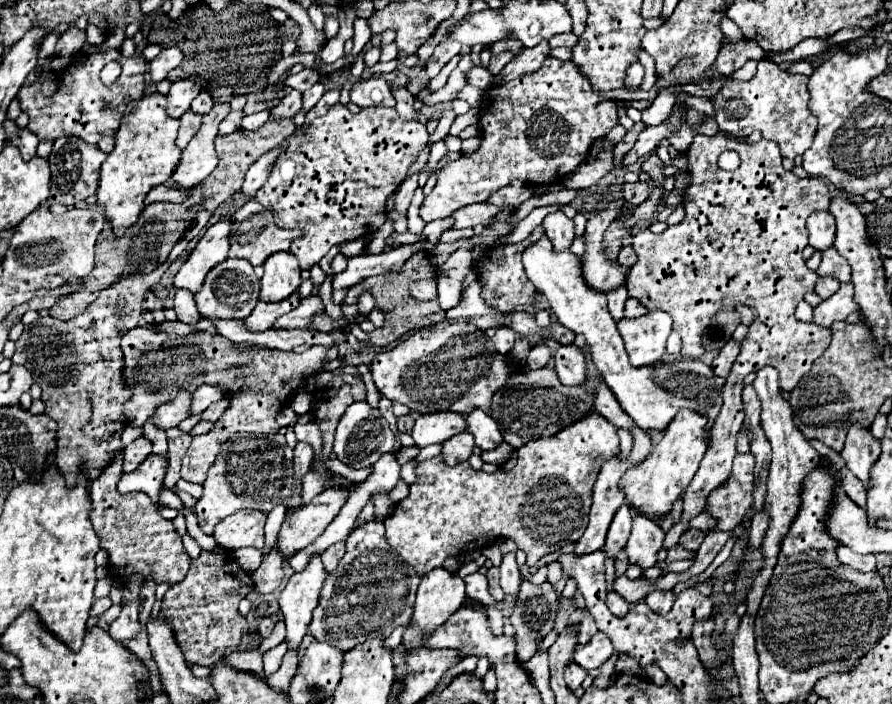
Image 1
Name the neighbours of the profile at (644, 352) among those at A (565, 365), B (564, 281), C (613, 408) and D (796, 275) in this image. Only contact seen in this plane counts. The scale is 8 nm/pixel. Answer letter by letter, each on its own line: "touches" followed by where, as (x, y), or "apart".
A: apart
B: touches (627, 353)
C: apart
D: touches (665, 312)

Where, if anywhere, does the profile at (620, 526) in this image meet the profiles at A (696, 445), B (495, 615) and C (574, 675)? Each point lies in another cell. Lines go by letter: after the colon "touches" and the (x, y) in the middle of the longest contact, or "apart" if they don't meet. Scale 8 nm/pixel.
A: touches (630, 507)
B: apart
C: apart

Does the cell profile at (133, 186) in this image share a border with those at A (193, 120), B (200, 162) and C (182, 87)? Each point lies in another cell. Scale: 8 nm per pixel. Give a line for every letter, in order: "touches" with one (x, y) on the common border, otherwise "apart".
A: touches (176, 136)
B: touches (175, 167)
C: touches (166, 110)

